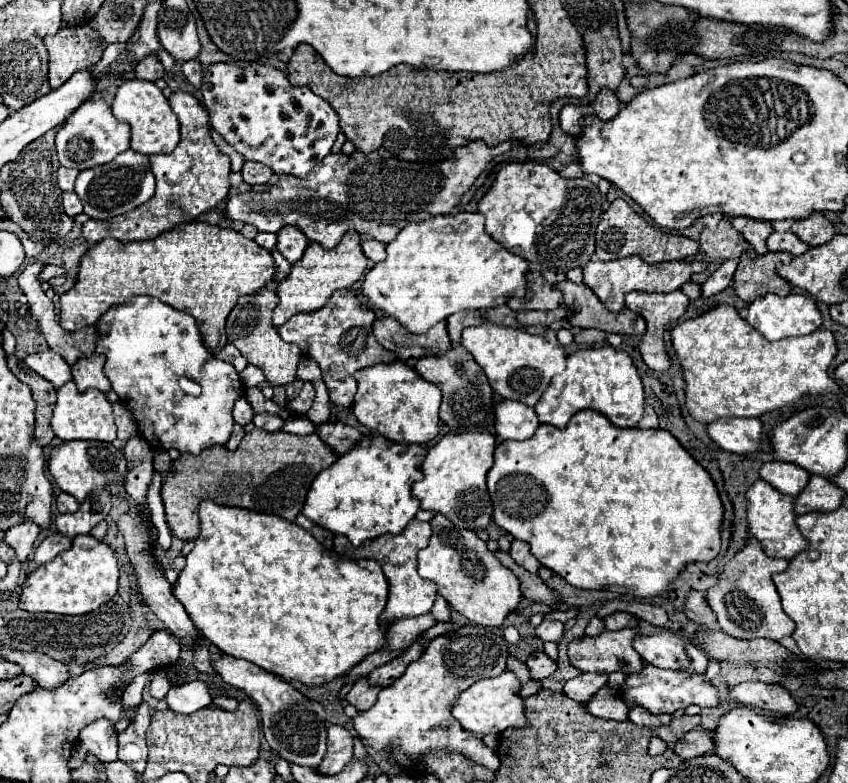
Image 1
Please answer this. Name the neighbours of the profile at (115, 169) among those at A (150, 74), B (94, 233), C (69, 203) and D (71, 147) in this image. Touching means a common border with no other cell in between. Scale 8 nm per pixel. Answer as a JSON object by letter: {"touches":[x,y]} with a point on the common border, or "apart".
{"A":"apart","B":{"touches":[141,203]},"C":{"touches":[79,199]},"D":{"touches":[106,162]}}

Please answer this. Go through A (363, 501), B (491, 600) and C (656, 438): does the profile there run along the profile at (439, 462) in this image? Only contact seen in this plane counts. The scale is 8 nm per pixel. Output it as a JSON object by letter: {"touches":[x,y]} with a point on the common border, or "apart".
{"A":{"touches":[419,480]},"B":{"touches":[452,522]},"C":{"touches":[487,485]}}

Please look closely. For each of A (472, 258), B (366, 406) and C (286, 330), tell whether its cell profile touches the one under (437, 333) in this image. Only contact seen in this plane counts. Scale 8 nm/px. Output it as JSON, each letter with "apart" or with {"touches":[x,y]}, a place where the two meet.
{"A":{"touches":[409,330]},"B":{"touches":[405,363]},"C":{"touches":[379,342]}}

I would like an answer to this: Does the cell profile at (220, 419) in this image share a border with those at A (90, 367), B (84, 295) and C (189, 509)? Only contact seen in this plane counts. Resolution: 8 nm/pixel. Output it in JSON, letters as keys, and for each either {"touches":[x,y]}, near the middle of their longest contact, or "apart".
{"A":{"touches":[103,369]},"B":{"touches":[165,304]},"C":{"touches":[203,449]}}

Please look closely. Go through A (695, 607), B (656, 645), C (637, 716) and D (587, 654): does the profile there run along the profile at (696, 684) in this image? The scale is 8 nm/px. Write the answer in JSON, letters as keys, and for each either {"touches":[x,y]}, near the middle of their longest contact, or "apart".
{"A":"apart","B":{"touches":[673,670]},"C":{"touches":[644,707]},"D":{"touches":[637,674]}}

